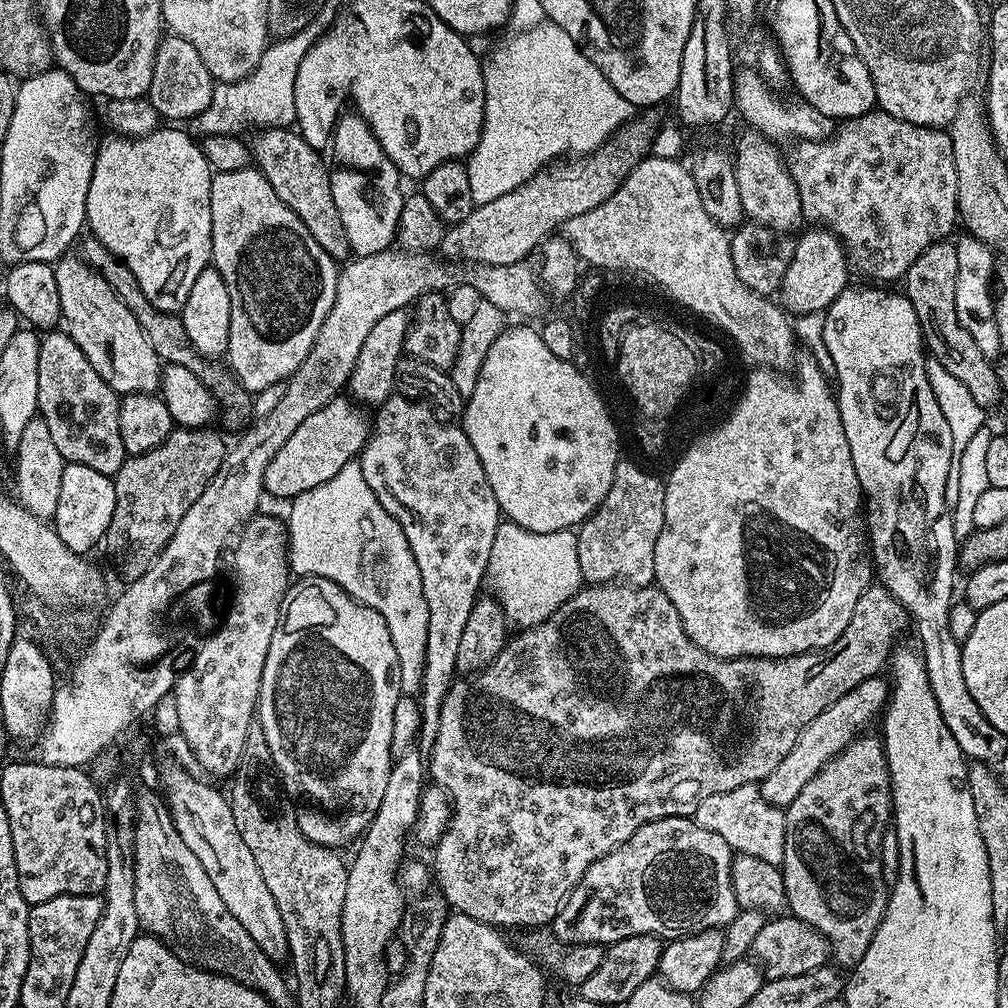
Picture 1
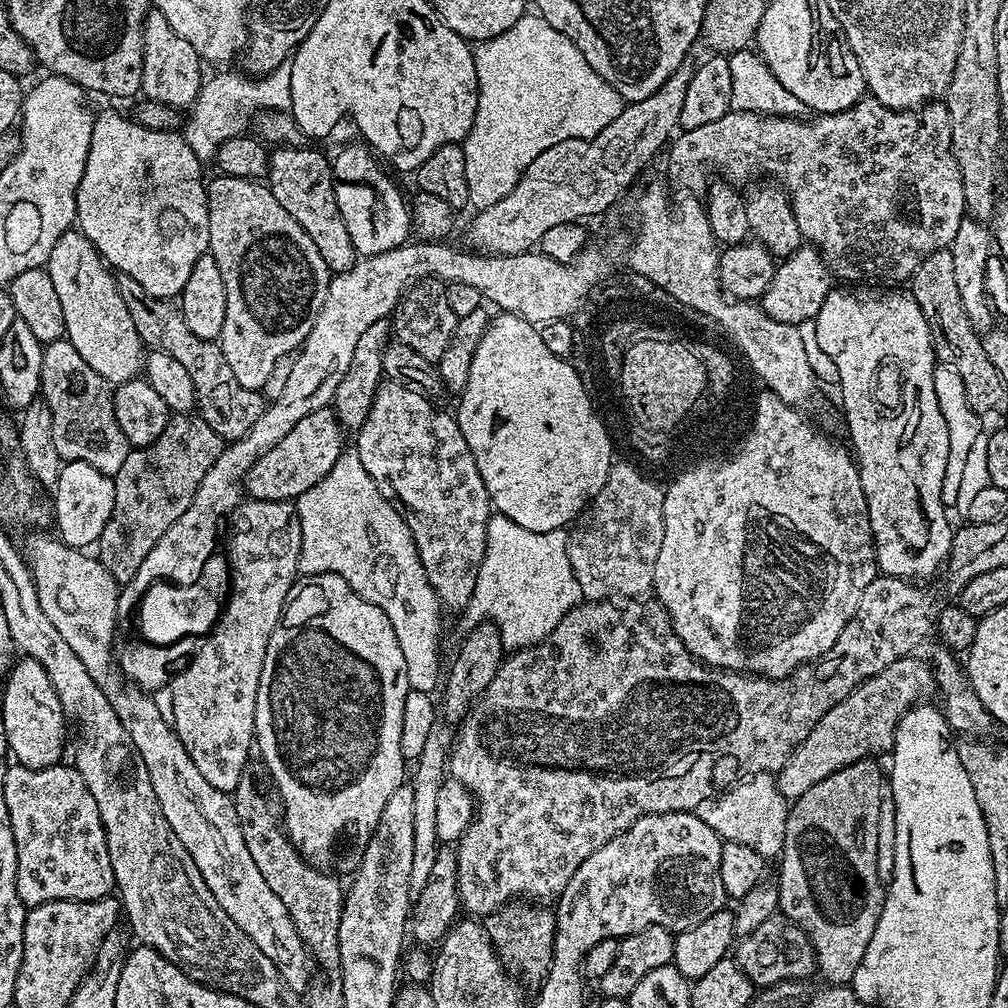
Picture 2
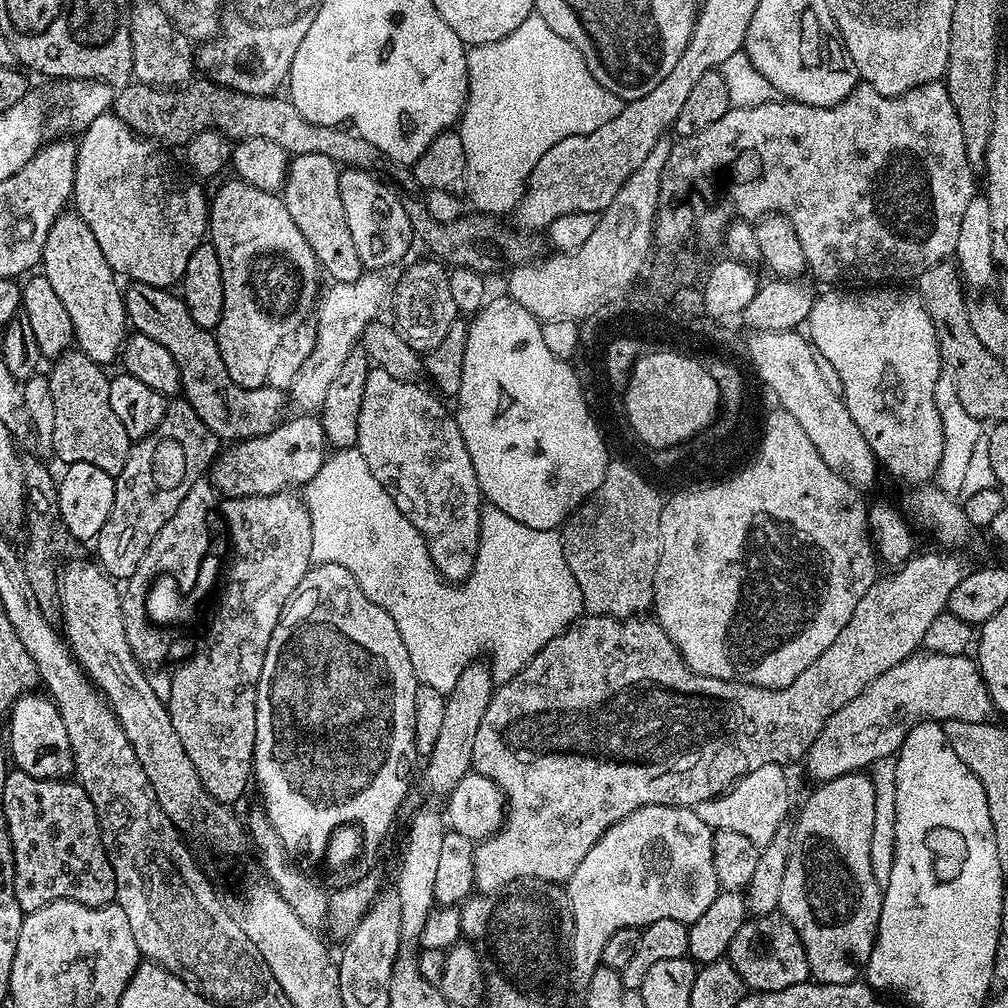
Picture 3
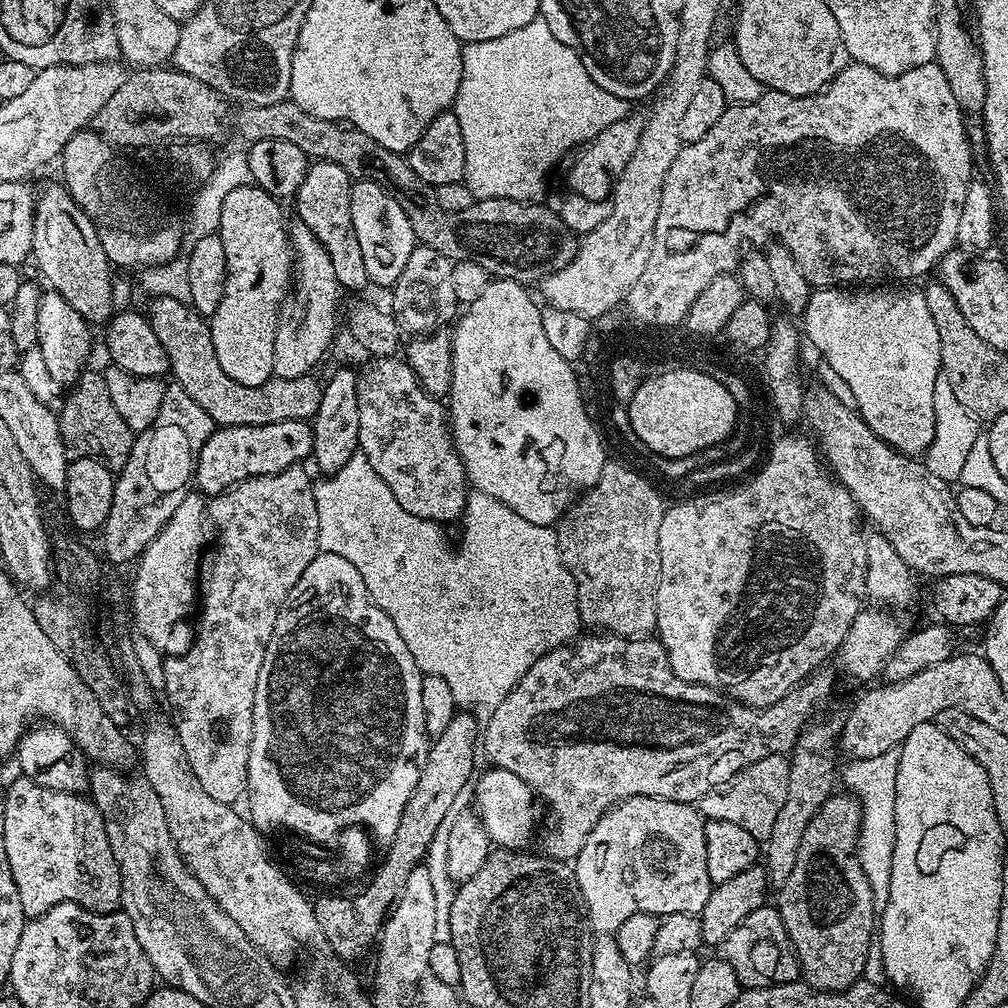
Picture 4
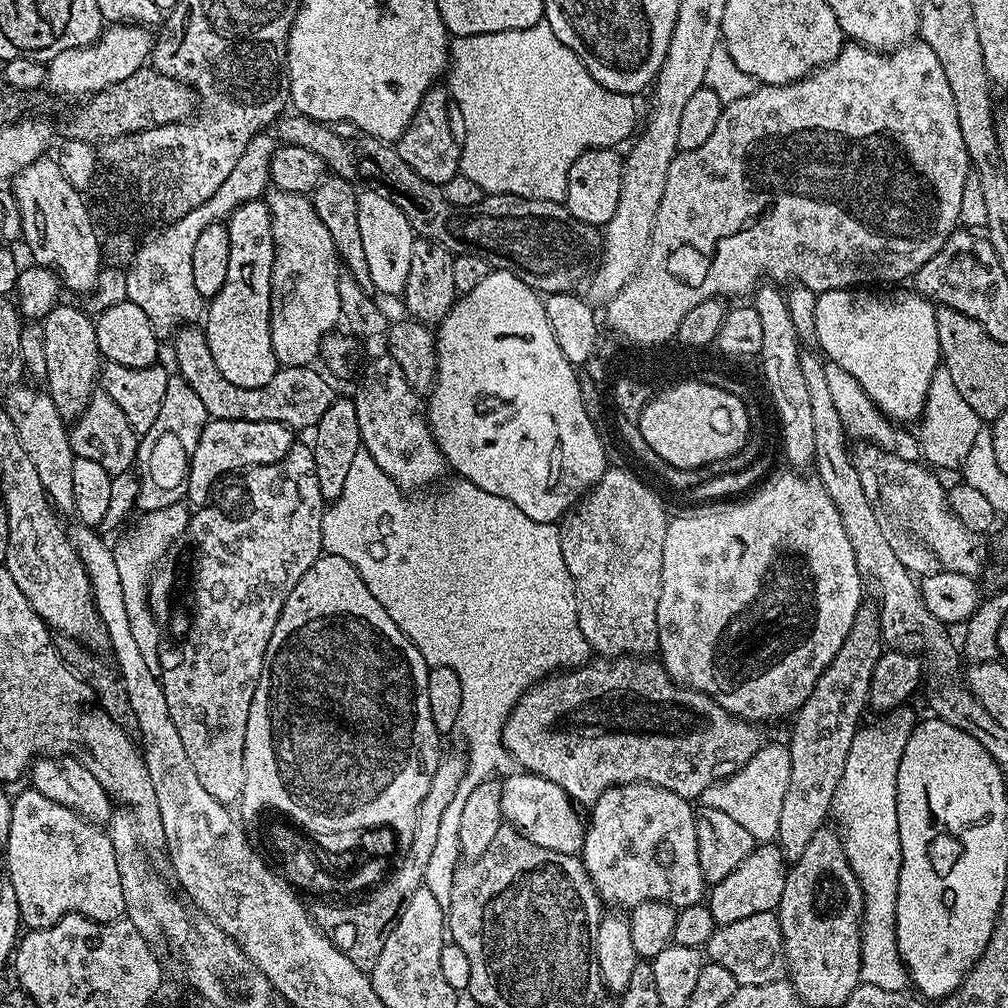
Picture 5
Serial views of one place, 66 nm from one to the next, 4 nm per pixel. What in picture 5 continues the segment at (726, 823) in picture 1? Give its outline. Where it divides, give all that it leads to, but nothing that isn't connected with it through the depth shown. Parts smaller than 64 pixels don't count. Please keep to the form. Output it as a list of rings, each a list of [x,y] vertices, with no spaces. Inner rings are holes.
[[[764,742],[737,772],[706,786],[698,800],[703,807],[723,810],[730,818],[735,818],[758,842],[772,842],[778,834],[778,818],[782,814],[786,786],[790,786],[790,750],[787,743]]]

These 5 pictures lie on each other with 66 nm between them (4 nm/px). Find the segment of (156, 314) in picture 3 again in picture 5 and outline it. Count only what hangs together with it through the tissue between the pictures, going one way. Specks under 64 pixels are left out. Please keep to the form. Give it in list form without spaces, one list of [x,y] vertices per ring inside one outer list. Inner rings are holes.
[[[180,326],[175,329],[172,340],[172,352],[176,355],[175,371],[186,382],[190,382],[190,390],[198,394],[202,406],[206,406],[209,417],[213,420],[237,420],[238,422],[282,422],[287,428],[315,429],[316,423],[330,410],[334,399],[334,391],[315,371],[315,367],[294,366],[281,367],[266,382],[266,386],[247,388],[234,386],[234,382],[222,375],[214,362],[214,354],[208,349],[208,339],[204,337],[203,327]]]

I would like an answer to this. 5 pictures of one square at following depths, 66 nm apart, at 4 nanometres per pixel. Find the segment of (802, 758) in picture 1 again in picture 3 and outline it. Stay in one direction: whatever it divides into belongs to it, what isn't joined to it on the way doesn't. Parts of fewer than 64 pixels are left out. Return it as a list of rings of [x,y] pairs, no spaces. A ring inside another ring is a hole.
[[[913,654],[907,656],[898,666],[890,666],[886,674],[878,674],[858,698],[846,702],[842,710],[838,710],[822,726],[818,738],[808,748],[806,764],[812,767],[817,781],[833,780],[847,772],[858,772],[871,769],[874,762],[887,756],[895,757],[900,751],[906,734],[916,724],[925,722],[943,722],[945,720],[961,720],[962,722],[991,721],[994,715],[992,695],[988,692],[986,682],[980,673],[980,666],[971,655],[943,656],[942,654]]]

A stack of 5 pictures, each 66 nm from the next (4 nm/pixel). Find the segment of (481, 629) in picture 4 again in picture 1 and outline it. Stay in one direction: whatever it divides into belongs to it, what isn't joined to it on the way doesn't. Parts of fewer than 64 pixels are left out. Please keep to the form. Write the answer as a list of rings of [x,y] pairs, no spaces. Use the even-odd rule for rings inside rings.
[[[356,462],[342,466],[342,470],[338,470],[338,474],[334,474],[334,478],[330,478],[330,482],[322,482],[322,486],[314,486],[314,490],[306,490],[302,494],[293,496],[290,507],[292,509],[289,510],[288,516],[286,515],[286,527],[288,529],[288,562],[291,571],[300,578],[305,576],[326,578],[330,582],[342,586],[342,590],[346,590],[346,594],[353,596],[356,603],[364,604],[367,608],[372,608],[378,614],[382,614],[382,618],[390,630],[390,642],[394,642],[394,650],[398,654],[401,689],[408,694],[415,693],[421,687],[424,675],[424,655],[426,654],[428,634],[428,607],[426,606],[426,598],[422,594],[422,578],[418,574],[418,562],[414,562],[414,554],[410,550],[410,542],[406,542],[406,534],[402,534],[402,526],[398,526],[396,519],[390,514],[386,514],[382,502],[378,502],[378,498],[374,498],[374,490],[370,490],[370,486],[366,486],[366,478],[362,478],[362,470],[359,463]],[[501,522],[498,526],[498,534],[494,538],[494,546],[490,550],[486,580],[489,585],[492,583],[491,591],[502,606],[509,625],[523,630],[541,624],[543,620],[550,618],[550,614],[554,614],[554,610],[558,610],[558,606],[574,598],[574,594],[579,592],[585,583],[582,566],[578,566],[576,532],[572,530],[535,532],[511,522]]]

